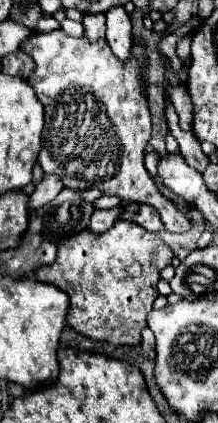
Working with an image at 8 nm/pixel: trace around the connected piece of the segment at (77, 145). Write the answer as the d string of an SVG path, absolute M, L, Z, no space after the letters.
M62 29L34 33L22 49L36 61L36 71L28 77L28 83L46 111L42 151L38 155L44 173L60 173L64 185L76 191L96 187L124 201L148 203L158 209L168 231L188 231L192 221L160 195L144 167L144 149L150 139L148 87L144 81L148 53L144 41L132 37L128 63L112 53L106 39L90 43L86 37L70 37Z

